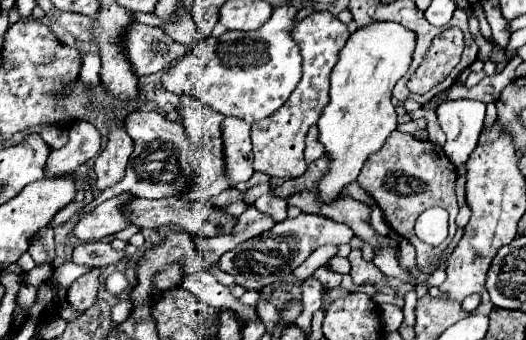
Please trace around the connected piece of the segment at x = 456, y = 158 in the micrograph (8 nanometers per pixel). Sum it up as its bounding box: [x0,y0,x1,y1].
[437,100,485,166]

